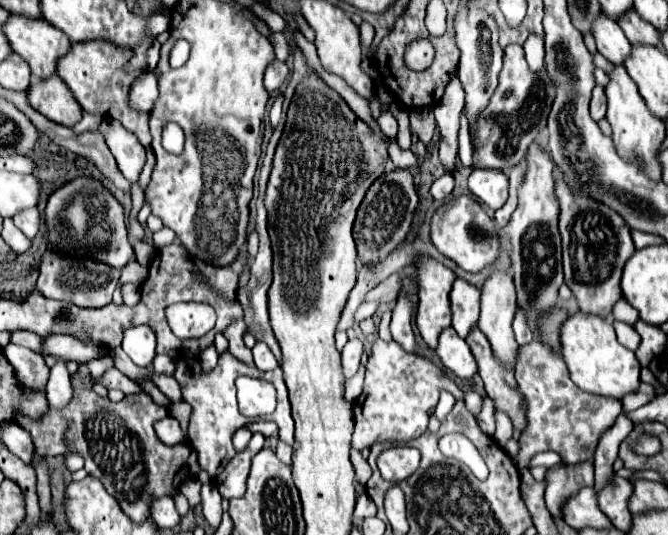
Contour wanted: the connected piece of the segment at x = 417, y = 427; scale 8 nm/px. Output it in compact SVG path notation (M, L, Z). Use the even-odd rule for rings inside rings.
M376 339L366 363L366 381L360 397L360 417L356 417L354 413L356 425L352 435L352 447L362 451L364 447L370 447L376 439L410 441L422 435L426 431L430 413L438 403L440 389L446 389L456 399L462 399L462 391L456 387L456 383L432 361L420 355L406 353L396 341L386 343L382 339Z

